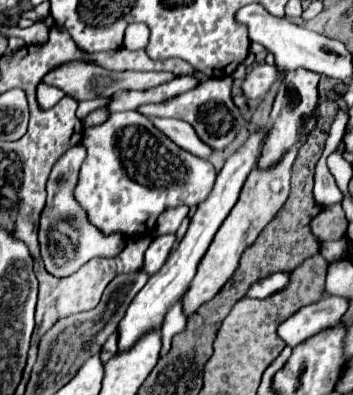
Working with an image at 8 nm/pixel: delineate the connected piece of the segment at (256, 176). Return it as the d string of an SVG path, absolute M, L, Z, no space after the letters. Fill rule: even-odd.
M299 145L293 147L289 153L285 153L283 159L275 167L265 169L265 171L253 169L249 173L235 207L231 209L231 213L227 215L227 219L223 221L223 225L215 233L207 253L203 255L203 259L197 267L193 281L187 287L187 293L183 297L183 315L185 317L193 315L193 311L197 311L197 307L207 303L209 299L213 299L213 295L217 295L221 291L221 287L227 283L227 279L233 275L233 271L237 271L237 263L239 263L243 251L255 243L261 229L265 229L267 223L273 221L273 215L277 215L277 211L285 205L285 201L289 197L291 165L295 161L297 149L299 149Z

